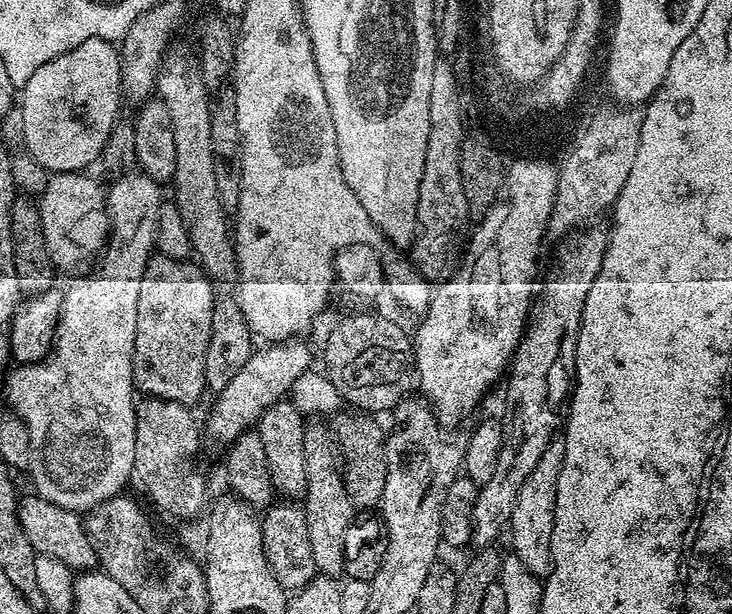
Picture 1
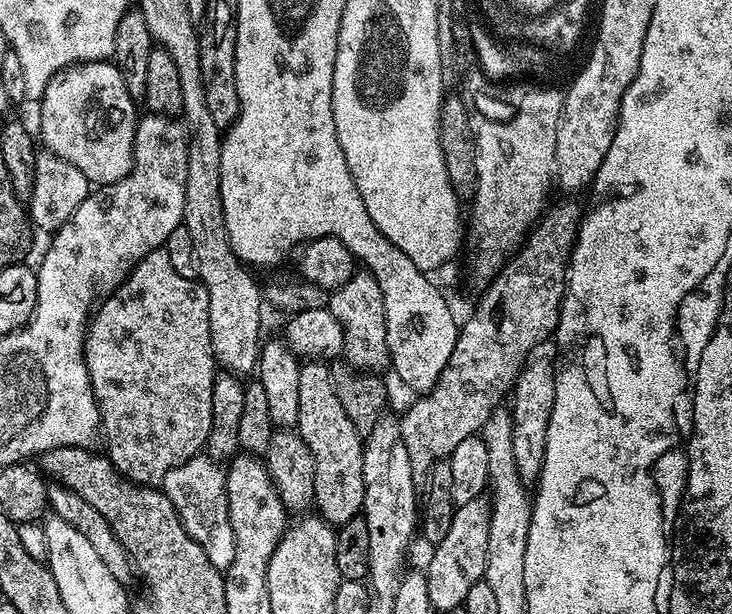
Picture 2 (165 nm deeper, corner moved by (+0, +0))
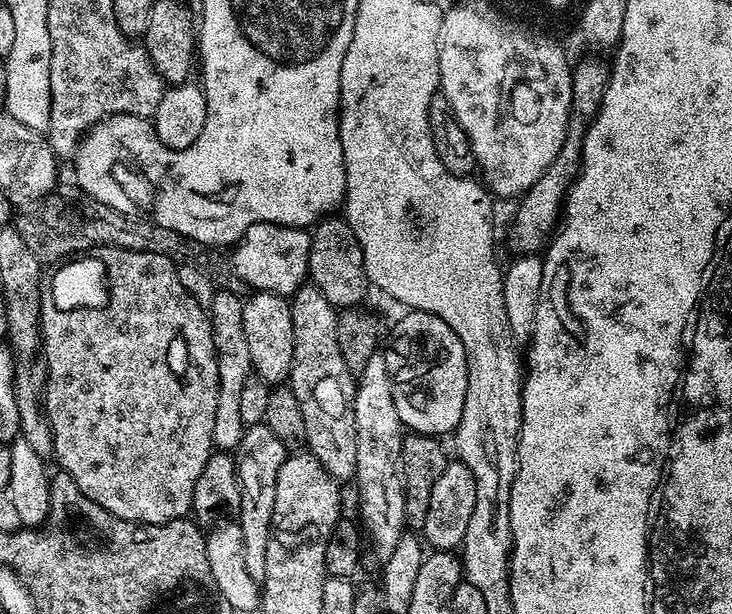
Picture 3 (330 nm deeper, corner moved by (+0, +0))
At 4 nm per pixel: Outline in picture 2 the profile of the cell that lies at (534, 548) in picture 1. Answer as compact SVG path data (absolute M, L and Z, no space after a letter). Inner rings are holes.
M529 359L518 374L511 390L512 441L514 442L514 466L518 466L521 482L532 486L539 481L542 462L546 454L546 430L550 426L550 414L554 410L554 386L556 368L548 360Z

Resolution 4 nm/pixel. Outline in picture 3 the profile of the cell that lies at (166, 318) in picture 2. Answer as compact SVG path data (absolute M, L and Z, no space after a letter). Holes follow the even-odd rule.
M93 248L61 264L64 265L53 274L52 285L49 288L47 285L46 291L43 293L40 301L40 342L44 361L48 367L48 375L44 377L44 402L42 407L45 416L48 417L48 425L52 427L51 455L53 457L56 456L57 462L60 463L60 466L58 466L59 471L70 474L70 478L78 486L78 490L82 494L86 494L86 498L90 498L90 502L102 506L107 512L114 514L118 518L129 520L135 524L165 524L171 520L179 520L187 517L192 511L194 482L198 482L198 474L202 474L206 462L210 459L214 451L212 435L214 434L214 410L218 410L218 358L216 357L212 321L209 313L188 293L186 286L182 286L182 282L178 282L178 274L176 273L177 265L168 256L163 256L162 254L126 250L125 248Z

